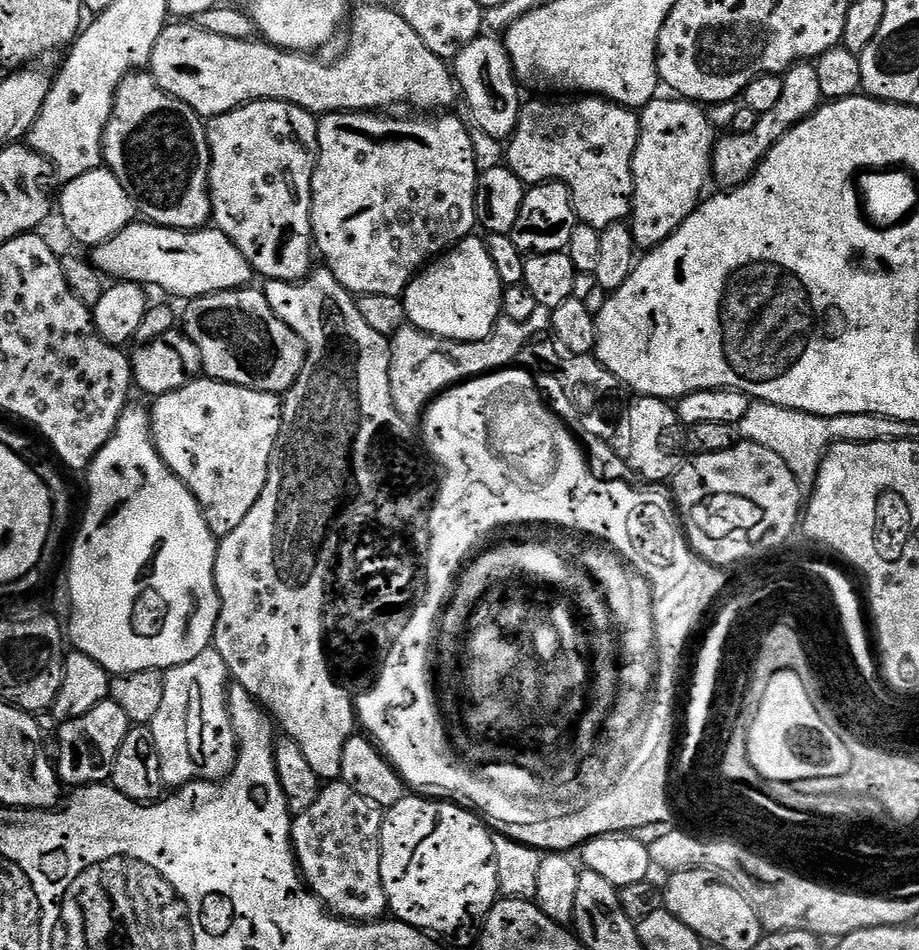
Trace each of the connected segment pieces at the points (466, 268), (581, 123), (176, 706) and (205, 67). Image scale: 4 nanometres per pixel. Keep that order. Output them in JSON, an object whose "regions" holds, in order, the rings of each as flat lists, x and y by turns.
{"regions":[[[473,234,468,236,465,240,459,240,453,248,450,248,447,252,435,257,435,259,423,269,423,271,417,274,417,276,408,283,408,289,405,290,402,299,404,302,404,309,408,315,407,323,411,325,411,327,422,330,423,332,429,332,431,336,441,336,444,340,466,341,484,340,495,330,497,322,502,319,500,303,504,297,506,285,498,278,498,270,494,270,494,261,490,259,490,250,488,249,487,243,485,243,483,239,479,240,478,236,479,235]],[[585,95,583,98,572,98,569,104,547,104,544,100,532,100,523,105,520,110,520,117,516,123,514,134,506,144,506,166,525,185,545,184,548,180,560,180,572,190,572,205,576,211,576,218,579,223,589,224,595,228,602,229,611,224,619,224,629,219,632,211,632,159,634,150,638,146,640,137,640,117,631,108,624,108,620,104,614,104,599,96]],[[209,646,202,650,202,654,198,654,198,658,190,658,190,662,182,666,167,669,164,685,166,695,162,697,158,718,152,720,150,727,154,742,158,742,165,785,176,790,185,784,193,784,196,780,224,780,236,768,238,745,236,731,232,729,232,715,228,713,230,677,226,662,222,662,222,654,218,654,214,646]],[[364,8,360,13,353,15,350,20,350,29,352,28,352,37,348,40,348,49,341,54,337,60,332,60,327,64,324,60,316,60,315,55,305,54,302,52,287,52,285,48,275,48,273,44,261,42,259,39,235,40,234,38,222,38,219,34,210,34,206,30,196,27,192,22,172,22,167,28,162,30,162,34,158,34,158,42,154,46,154,54,150,71,154,79,158,82,158,86,162,86,162,90,166,90,174,98,178,98,182,102,186,102,201,118,211,118,221,116,235,108,241,108,243,104,253,100,284,100,288,104,297,104,299,108,313,114,327,114,329,112,374,112,379,113,381,110,396,110,399,104,409,104,412,108,417,108,417,113,432,114,437,110,448,110,455,100,458,100,458,85,453,69,442,58,438,58,438,54,434,54,434,50,430,50,426,46,426,42,422,42,422,38,418,38,418,34,414,34,410,22,406,22,406,18,400,16,399,11,388,8]]]}

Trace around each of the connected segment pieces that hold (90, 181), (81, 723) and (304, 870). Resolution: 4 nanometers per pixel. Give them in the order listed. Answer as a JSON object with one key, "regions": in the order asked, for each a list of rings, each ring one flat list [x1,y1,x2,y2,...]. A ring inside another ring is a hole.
{"regions":[[[107,166,79,175,67,181,63,187,58,212,60,208,60,216,71,236,88,248,108,243,137,219,135,200]],[[106,699,94,710,86,710,78,718,63,721,60,727,60,757,54,760,54,767,63,783,71,786,103,784,111,781,114,758,118,758,118,746,126,738,130,727,126,713,118,702]],[[343,782,325,783,318,798,314,798,306,810,295,813,292,821,292,853,296,855,296,865,300,867,300,875,308,885,308,891,314,893,332,915,353,922,376,922,389,911,380,869,380,831,383,825,384,812,381,808,362,798,362,794,350,790,350,786]]]}

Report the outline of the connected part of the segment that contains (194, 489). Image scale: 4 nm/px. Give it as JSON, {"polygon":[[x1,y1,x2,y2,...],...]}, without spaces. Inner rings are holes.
{"polygon":[[197,378,170,394,155,397,150,404,152,421,152,441,160,456,182,483,200,503,200,509,208,520,212,535,223,538,230,530,238,530,242,518,250,514,254,502,262,494,270,473,274,468,276,439,280,433,280,423,284,405,275,392,259,392,246,386,227,384,221,380]]}

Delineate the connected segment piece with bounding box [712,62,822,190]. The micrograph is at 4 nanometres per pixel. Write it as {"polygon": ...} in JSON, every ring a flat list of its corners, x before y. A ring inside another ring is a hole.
{"polygon":[[797,62,783,73,782,98,774,110,760,113,758,126,747,134,721,135,712,150,712,176,721,184,721,189,738,188,747,182,756,172,756,167,770,149,788,133,807,118,813,116,822,103,822,89,818,83,818,70,815,63]]}

